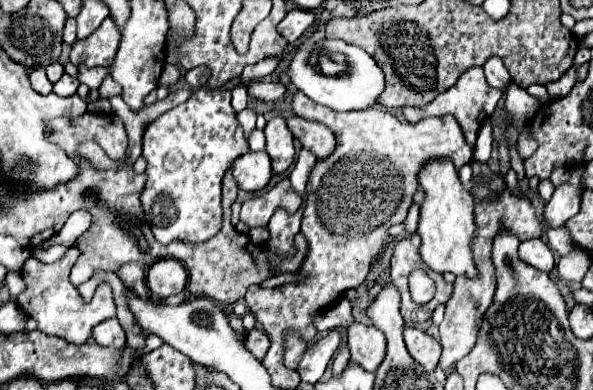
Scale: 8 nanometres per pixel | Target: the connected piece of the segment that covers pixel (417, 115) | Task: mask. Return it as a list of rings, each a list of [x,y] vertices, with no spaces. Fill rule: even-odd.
[[[469,67],[465,73],[461,73],[461,77],[457,79],[457,83],[451,87],[451,89],[447,89],[445,93],[441,93],[435,101],[431,101],[429,105],[425,105],[425,107],[403,107],[401,111],[403,111],[403,117],[405,117],[405,121],[409,121],[409,123],[417,123],[417,121],[421,121],[421,119],[425,119],[425,117],[443,117],[443,115],[447,115],[447,113],[451,113],[451,115],[455,115],[457,117],[457,121],[459,121],[459,125],[461,125],[461,129],[463,129],[463,133],[465,133],[465,139],[473,145],[475,143],[475,139],[477,139],[477,133],[479,133],[479,127],[481,127],[481,121],[485,121],[487,117],[491,117],[493,115],[493,111],[495,111],[495,107],[497,107],[497,103],[499,103],[499,99],[501,99],[501,91],[497,91],[497,89],[493,89],[487,81],[485,81],[485,73],[483,73],[483,67]]]

